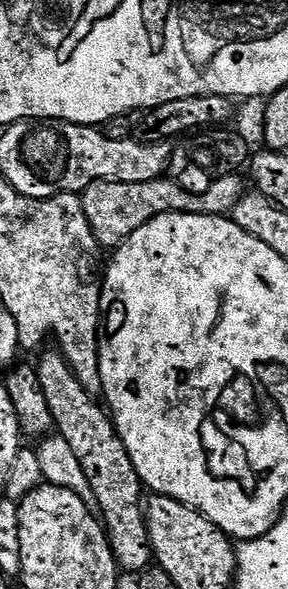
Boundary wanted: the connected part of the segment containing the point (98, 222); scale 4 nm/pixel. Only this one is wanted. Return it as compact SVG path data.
M238 175L220 177L217 181L209 182L203 193L183 189L177 181L169 179L159 179L148 183L97 180L92 182L80 196L84 215L92 227L99 246L117 247L123 241L127 241L140 227L144 227L144 223L165 213L231 214L236 203L248 189L247 182L245 180L242 182L240 178L241 176Z

